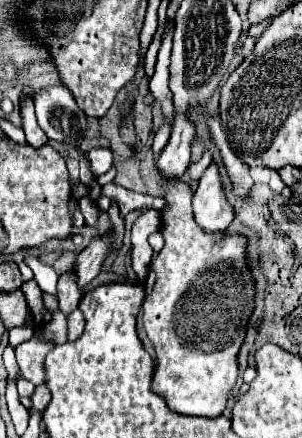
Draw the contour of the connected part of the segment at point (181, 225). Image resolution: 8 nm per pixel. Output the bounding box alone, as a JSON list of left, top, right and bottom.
[143,179,255,417]

